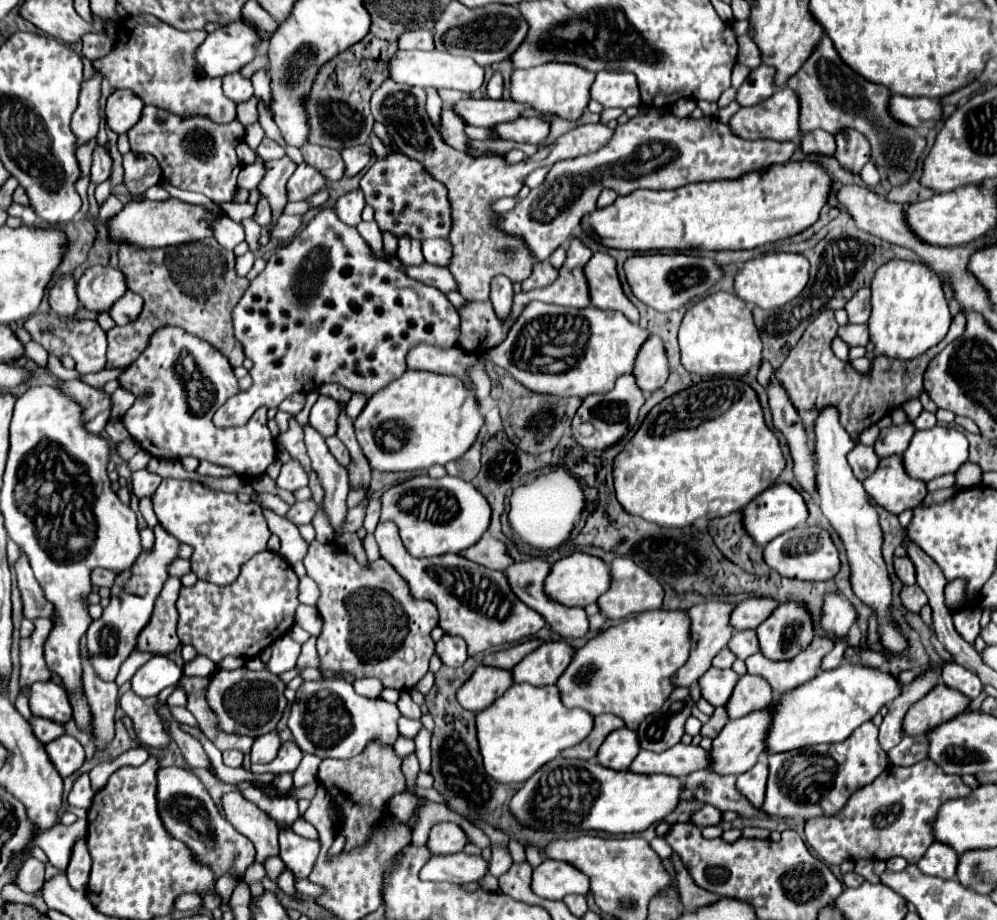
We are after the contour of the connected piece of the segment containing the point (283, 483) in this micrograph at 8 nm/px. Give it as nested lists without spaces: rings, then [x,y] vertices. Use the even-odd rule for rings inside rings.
[[[293,459],[291,463],[287,463],[287,465],[281,467],[281,473],[279,473],[279,477],[277,477],[275,483],[277,483],[279,489],[297,491],[297,489],[305,487],[309,483],[309,479],[307,479],[305,469],[299,465],[299,461]]]

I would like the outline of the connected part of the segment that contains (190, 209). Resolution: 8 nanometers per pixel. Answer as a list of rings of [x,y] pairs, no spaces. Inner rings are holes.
[[[165,199],[165,201],[141,201],[141,203],[127,203],[119,215],[115,215],[107,227],[109,235],[115,241],[131,241],[131,245],[143,245],[143,249],[153,247],[167,247],[167,245],[181,245],[191,241],[203,241],[213,237],[213,223],[221,215],[215,215],[203,205],[191,205],[179,199]]]

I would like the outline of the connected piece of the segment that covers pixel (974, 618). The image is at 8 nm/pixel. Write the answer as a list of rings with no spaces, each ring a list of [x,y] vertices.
[[[967,607],[967,609],[961,609],[959,613],[953,615],[953,625],[957,629],[957,633],[973,645],[975,637],[979,635],[979,619],[981,619],[981,609],[979,607]]]

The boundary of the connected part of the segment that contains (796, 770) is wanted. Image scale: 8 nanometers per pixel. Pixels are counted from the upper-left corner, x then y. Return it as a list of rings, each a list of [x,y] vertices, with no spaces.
[[[867,721],[843,743],[807,745],[803,749],[791,749],[787,753],[771,753],[767,765],[767,795],[761,809],[769,817],[807,821],[811,817],[837,815],[855,791],[873,783],[875,777],[879,777],[879,773],[889,767],[889,761],[887,753],[879,749],[877,727]]]

